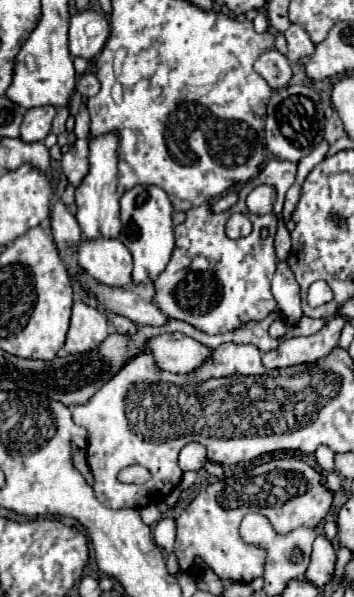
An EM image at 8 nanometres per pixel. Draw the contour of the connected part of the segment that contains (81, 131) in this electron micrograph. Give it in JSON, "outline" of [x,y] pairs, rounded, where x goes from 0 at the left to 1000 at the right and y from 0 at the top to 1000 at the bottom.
{"outline":[[[229,173],[223,189],[212,196],[212,226],[218,229],[251,229],[251,186],[240,173]]]}

